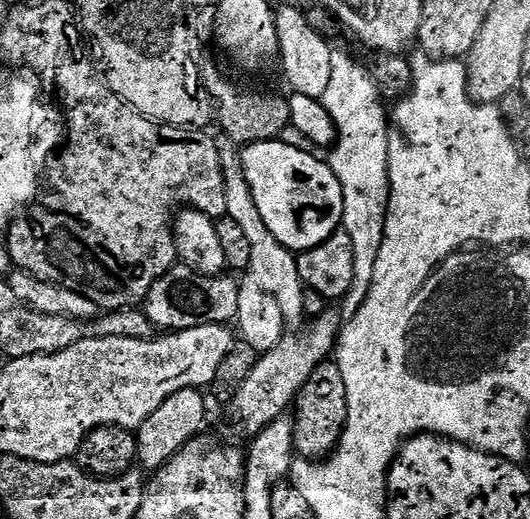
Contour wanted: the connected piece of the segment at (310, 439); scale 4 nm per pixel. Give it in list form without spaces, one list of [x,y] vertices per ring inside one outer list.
[[[336,361],[318,365],[315,373],[307,377],[307,385],[297,395],[291,411],[293,421],[293,449],[300,458],[321,461],[333,454],[347,421],[347,385],[343,385],[343,373],[339,373]]]

